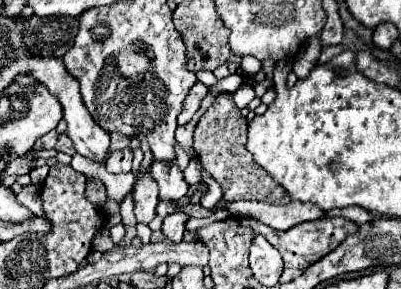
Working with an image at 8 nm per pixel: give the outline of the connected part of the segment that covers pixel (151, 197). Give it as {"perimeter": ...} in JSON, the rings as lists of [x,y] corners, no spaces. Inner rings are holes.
{"perimeter":[[[140,169],[140,175],[134,183],[134,215],[138,223],[148,225],[156,217],[156,205],[158,205],[158,185],[150,179],[148,171]]]}

